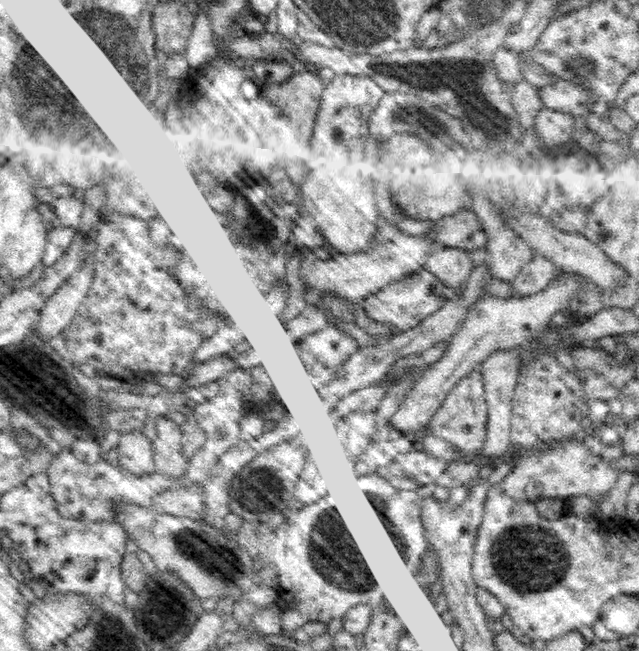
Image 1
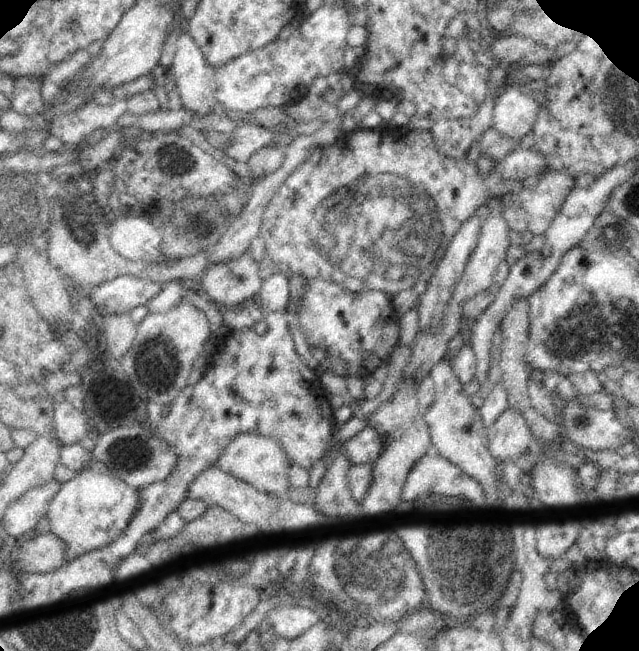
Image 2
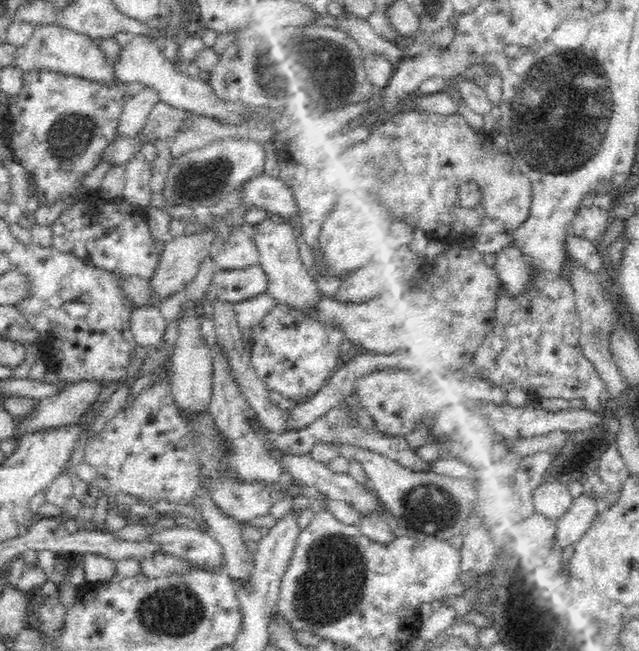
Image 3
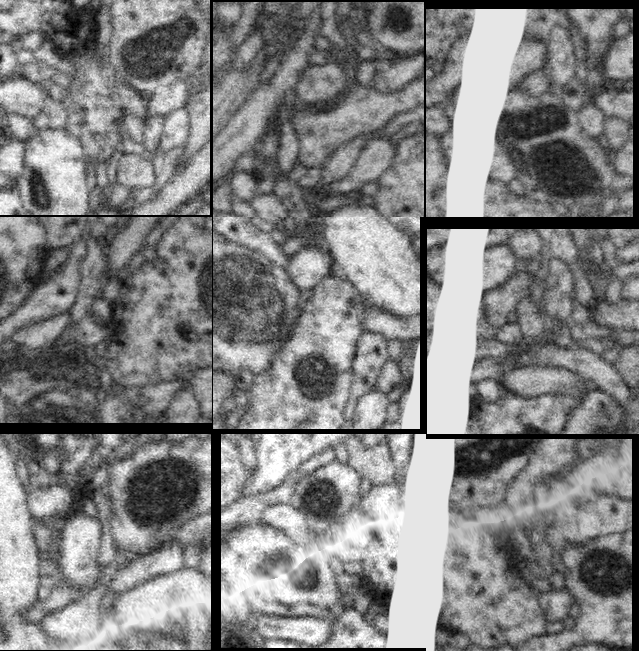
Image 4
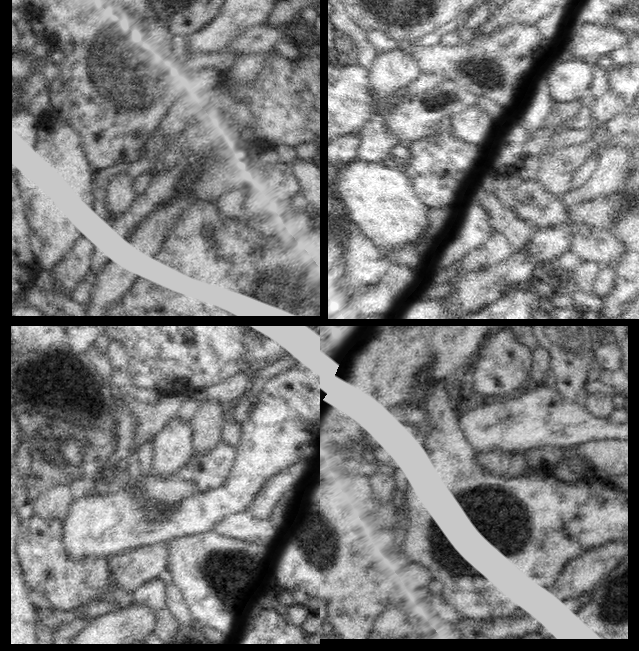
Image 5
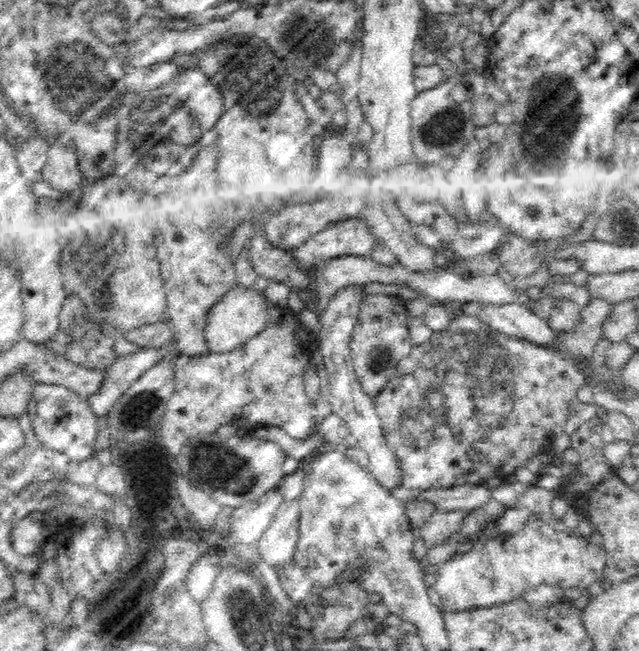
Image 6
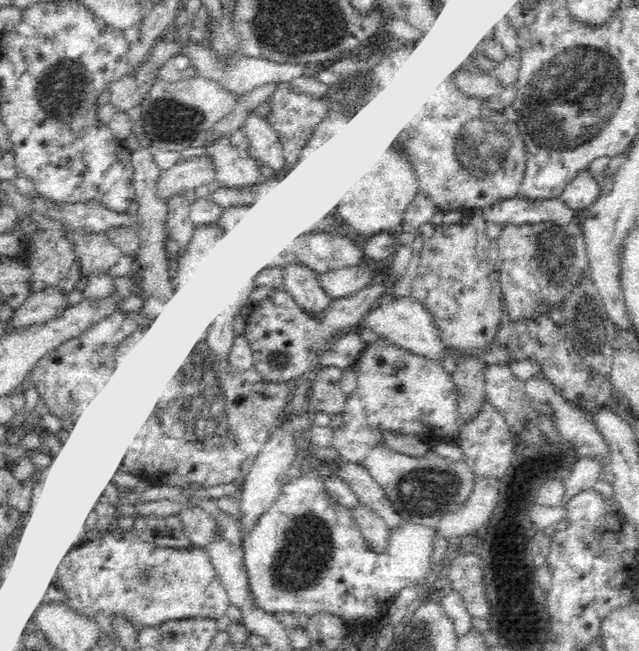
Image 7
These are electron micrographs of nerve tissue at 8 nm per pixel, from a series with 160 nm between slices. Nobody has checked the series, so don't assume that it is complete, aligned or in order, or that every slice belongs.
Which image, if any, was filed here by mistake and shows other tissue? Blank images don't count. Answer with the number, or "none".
none

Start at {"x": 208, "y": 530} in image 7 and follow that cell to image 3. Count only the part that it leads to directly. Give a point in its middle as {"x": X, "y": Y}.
{"x": 202, "y": 548}

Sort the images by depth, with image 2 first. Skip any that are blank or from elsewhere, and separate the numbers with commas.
2, 6, 7, 3, 1, 5, 4

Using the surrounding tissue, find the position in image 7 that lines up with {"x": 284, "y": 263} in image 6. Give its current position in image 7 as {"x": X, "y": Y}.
{"x": 387, "y": 282}

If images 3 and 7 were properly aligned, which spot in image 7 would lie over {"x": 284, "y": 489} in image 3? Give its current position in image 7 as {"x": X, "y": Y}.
{"x": 258, "y": 455}

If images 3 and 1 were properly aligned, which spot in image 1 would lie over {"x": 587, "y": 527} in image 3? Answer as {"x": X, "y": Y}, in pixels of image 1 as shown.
{"x": 94, "y": 503}

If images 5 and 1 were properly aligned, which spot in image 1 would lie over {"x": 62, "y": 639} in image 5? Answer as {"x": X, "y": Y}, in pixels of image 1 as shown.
{"x": 49, "y": 609}

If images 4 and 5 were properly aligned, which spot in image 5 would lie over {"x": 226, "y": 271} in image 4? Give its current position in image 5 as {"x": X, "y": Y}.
{"x": 269, "y": 263}

